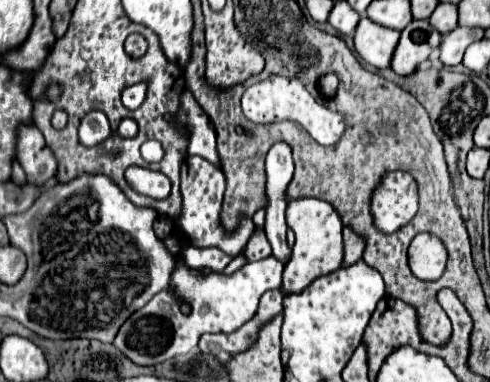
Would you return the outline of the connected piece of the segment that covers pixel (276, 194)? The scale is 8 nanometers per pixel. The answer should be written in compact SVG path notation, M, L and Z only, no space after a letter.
M276 142L266 154L266 222L264 230L272 246L272 254L288 262L290 248L286 244L286 188L294 174L292 152L286 142Z

